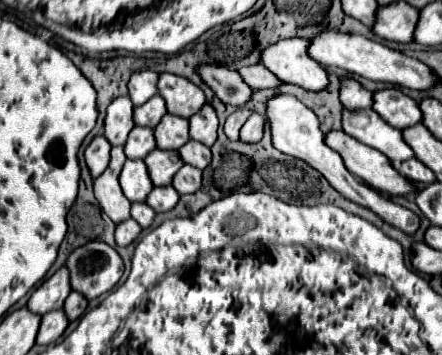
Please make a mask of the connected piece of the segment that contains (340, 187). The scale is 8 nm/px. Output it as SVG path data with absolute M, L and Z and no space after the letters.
M274 95L274 97L270 97L270 99L266 101L266 119L268 119L268 123L270 123L272 145L274 145L280 153L290 155L290 157L296 157L296 159L308 163L310 167L314 167L316 171L320 171L320 173L328 179L328 183L330 183L336 191L340 191L346 199L350 199L350 201L354 201L354 203L358 203L358 205L362 205L362 207L370 207L370 209L372 209L374 213L378 213L386 223L390 223L390 225L402 229L404 233L410 233L410 235L412 235L412 233L420 227L418 217L416 217L412 211L408 211L408 209L404 209L404 207L400 207L400 205L396 205L396 203L392 203L392 201L388 201L388 199L384 199L378 191L374 191L374 189L362 185L362 183L344 167L342 157L340 157L336 151L330 151L330 147L326 147L326 143L324 143L324 133L320 131L318 117L316 117L304 103L300 103L296 97L292 97L292 95Z

